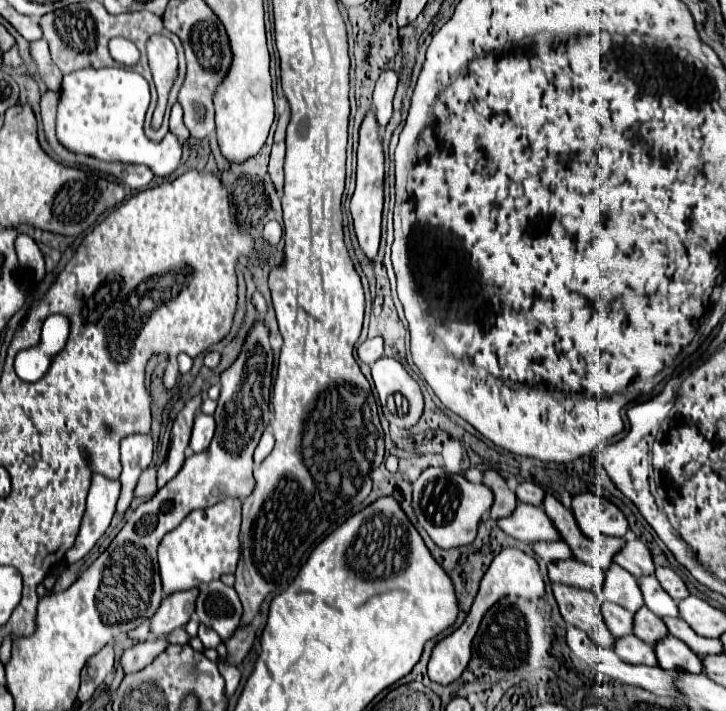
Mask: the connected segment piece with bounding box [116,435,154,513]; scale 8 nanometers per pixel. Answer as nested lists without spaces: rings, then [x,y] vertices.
[[[128,435],[120,443],[120,455],[122,455],[122,489],[118,503],[117,513],[126,513],[134,497],[134,487],[138,483],[140,473],[152,463],[154,455],[154,441],[152,435]]]

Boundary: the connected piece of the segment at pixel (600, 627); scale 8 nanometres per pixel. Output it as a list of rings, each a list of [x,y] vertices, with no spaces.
[[[552,585],[558,609],[568,625],[576,625],[598,647],[612,647],[614,635],[608,631],[604,617],[600,613],[600,603],[592,591],[580,589],[580,587],[570,587],[570,585]]]

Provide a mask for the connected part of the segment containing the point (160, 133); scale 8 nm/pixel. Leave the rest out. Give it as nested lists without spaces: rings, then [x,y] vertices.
[[[152,89],[152,103],[150,103],[150,109],[148,109],[148,113],[146,113],[144,131],[146,131],[146,135],[148,135],[152,141],[160,141],[160,139],[168,133],[168,125],[162,125],[160,129],[152,129],[152,111],[154,111],[154,105],[156,105],[156,101],[154,101],[154,89]]]

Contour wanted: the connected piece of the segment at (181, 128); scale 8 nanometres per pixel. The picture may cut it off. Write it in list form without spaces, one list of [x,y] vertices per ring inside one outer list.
[[[174,103],[174,107],[172,107],[172,115],[170,115],[170,131],[172,131],[174,135],[178,135],[178,139],[182,139],[182,141],[186,141],[186,139],[190,137],[188,129],[186,129],[186,125],[184,125],[184,121],[182,121],[182,109],[180,109],[178,103]]]

